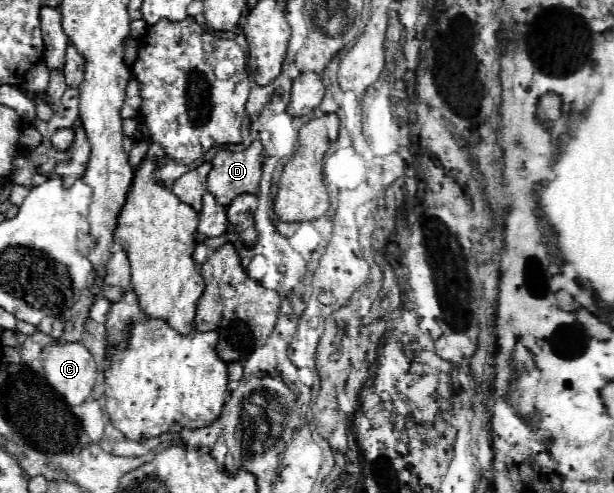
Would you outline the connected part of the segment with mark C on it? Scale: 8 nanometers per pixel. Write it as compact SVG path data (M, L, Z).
M53 341L51 345L47 345L43 349L43 369L47 375L47 381L51 383L51 387L65 397L65 401L69 405L81 405L85 403L85 399L91 395L91 389L95 385L95 377L97 377L97 367L95 361L91 357L91 353L81 345L81 343L57 343Z

